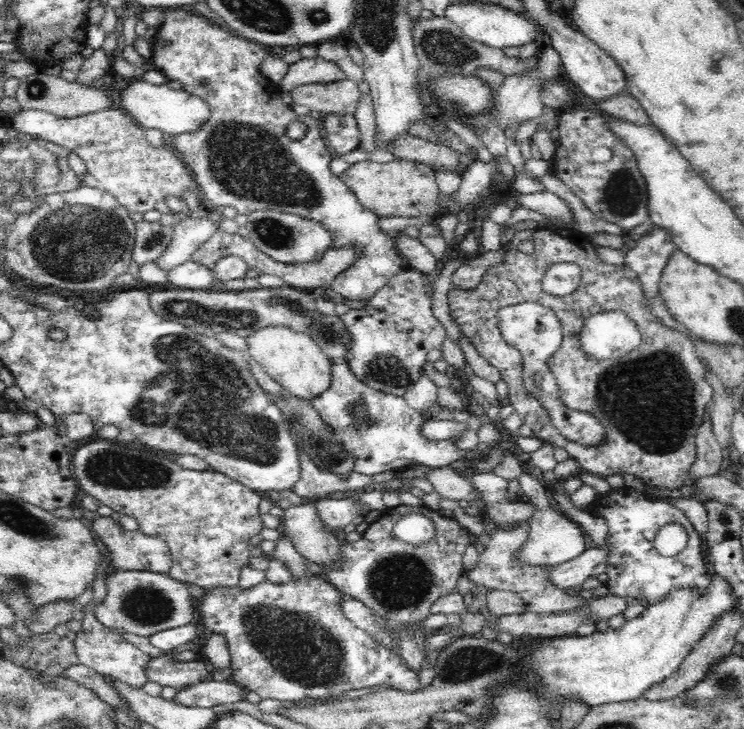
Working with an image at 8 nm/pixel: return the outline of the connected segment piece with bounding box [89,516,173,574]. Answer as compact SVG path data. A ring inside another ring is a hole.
M100 516L89 524L94 530L94 535L102 541L102 545L106 546L112 567L116 567L119 571L147 570L148 572L168 574L173 558L166 541L155 536L148 536L142 531L124 530L119 522L111 517Z

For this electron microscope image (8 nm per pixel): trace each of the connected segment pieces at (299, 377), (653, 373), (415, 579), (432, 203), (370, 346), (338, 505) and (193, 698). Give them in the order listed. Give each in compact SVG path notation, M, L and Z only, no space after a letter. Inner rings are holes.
M268 326L246 337L248 356L254 359L264 372L290 395L312 401L328 391L333 382L332 360L316 344L309 334L294 332L287 326Z
M536 228L536 229L526 229L515 232L514 236L506 243L505 246L505 259L503 263L492 266L486 270L486 272L481 276L479 284L474 289L461 289L457 287L450 288L448 292L448 306L450 309L450 316L458 324L460 328L461 335L466 335L468 339L470 339L470 343L474 344L476 350L480 355L482 355L492 366L496 366L498 371L502 374L502 379L505 383L508 384L508 394L511 406L515 408L516 412L520 414L520 417L524 420L524 425L528 426L534 431L534 437L541 439L542 441L549 443L553 446L558 446L560 448L566 449L570 454L570 457L573 457L576 461L579 462L579 466L581 471L589 472L594 475L602 475L603 477L610 476L612 474L633 474L634 476L643 480L645 484L652 485L655 487L662 487L665 489L679 489L689 478L690 466L693 466L694 462L697 460L697 450L696 447L696 434L698 434L698 427L702 424L702 418L706 416L707 406L710 404L713 398L713 389L710 383L705 376L705 365L706 363L695 353L695 346L692 343L692 339L687 336L686 333L680 330L673 330L672 328L668 328L667 326L662 326L660 321L650 312L649 306L645 303L645 296L643 293L642 285L640 284L638 275L634 270L632 270L627 264L622 265L610 265L602 262L598 254L596 253L597 247L592 243L592 240L587 235L582 235L574 228L556 228L556 229L544 229L544 228ZM524 240L533 240L535 242L534 251L531 254L525 254L518 250L518 244L520 242L524 242ZM561 262L570 262L574 264L578 264L580 269L582 269L582 278L580 280L580 284L578 284L578 288L572 292L572 294L566 294L566 296L554 296L552 294L548 294L544 292L544 289L541 287L542 277L544 273L552 266L553 264L558 264ZM522 303L538 303L542 306L545 306L547 309L550 309L551 312L555 313L555 316L559 318L559 322L561 323L561 329L563 330L563 341L561 345L558 346L557 350L554 350L554 354L550 355L548 362L546 365L549 366L551 370L551 374L556 378L556 382L558 382L558 390L559 390L559 401L562 402L563 408L566 410L576 411L578 413L587 413L592 415L598 419L600 424L602 424L603 429L605 430L605 439L601 440L601 442L597 443L592 447L581 446L580 444L571 442L569 439L566 439L560 432L557 432L557 428L552 425L551 417L549 416L549 410L546 407L543 407L543 404L539 402L533 394L530 394L526 391L525 384L523 383L523 358L521 357L521 352L507 344L504 338L502 338L501 332L499 331L499 326L497 325L497 312L504 307L514 306ZM608 311L622 311L628 315L630 320L633 320L639 328L641 332L641 340L640 344L638 344L638 348L636 350L632 350L628 354L624 354L622 358L618 358L618 360L602 360L602 363L599 364L597 360L590 360L580 348L579 334L584 326L584 321L592 314L596 314L599 312L608 312Z
M398 506L387 509L382 513L376 522L370 523L368 529L361 534L361 538L354 542L345 542L339 548L339 564L341 566L330 567L323 570L323 575L334 585L346 598L356 599L364 604L376 615L384 617L388 623L390 632L406 631L411 625L418 625L422 620L431 614L431 606L441 596L452 594L456 591L456 582L465 572L462 565L462 556L466 548L470 546L468 536L471 533L460 526L459 522L447 518L440 512L420 506ZM413 513L420 513L434 522L436 527L435 535L424 544L414 545L406 541L400 541L392 535L394 526L404 517Z
M365 160L350 165L340 178L349 186L362 206L379 217L420 218L424 215L426 218L433 218L437 214L441 192L437 184L437 174L427 164L401 160L387 163Z
M407 267L369 298L366 308L350 309L340 316L352 335L346 363L358 381L376 391L404 397L421 378L426 354L430 350L441 350L446 329L432 311L434 281L430 278L434 276L425 276Z
M355 498L322 499L316 503L316 511L320 521L334 529L342 531L348 524L360 515L361 500Z
M216 677L180 689L173 701L179 705L211 709L218 704L240 702L242 689L243 687L232 680Z

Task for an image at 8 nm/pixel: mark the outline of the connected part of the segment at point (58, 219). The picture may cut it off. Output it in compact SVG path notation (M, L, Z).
M82 184L82 186L76 190L70 190L70 192L60 192L56 190L42 198L41 204L30 213L18 214L13 223L14 228L8 232L8 236L6 236L6 239L3 241L4 254L2 254L2 256L4 256L6 266L8 266L10 270L14 270L20 278L32 280L32 282L38 282L38 284L44 284L44 288L54 286L54 288L60 288L60 290L74 290L74 292L80 292L80 290L90 292L96 290L96 292L100 292L100 290L108 290L108 288L114 284L114 279L118 275L127 272L128 266L133 259L133 248L137 229L135 224L130 217L129 210L118 205L113 197L110 197L105 190L101 190L99 187L88 187Z

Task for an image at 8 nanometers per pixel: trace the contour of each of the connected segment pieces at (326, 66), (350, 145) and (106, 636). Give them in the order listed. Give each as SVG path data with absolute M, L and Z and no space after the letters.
M320 57L301 58L288 66L288 72L277 84L279 90L291 94L294 88L304 84L332 84L347 78L346 73L338 64L328 62Z
M326 114L321 118L325 145L334 157L356 150L360 144L360 133L354 114Z
M92 600L83 608L82 628L76 632L76 638L73 640L79 663L96 670L100 674L111 676L111 678L125 682L134 688L142 689L142 686L148 682L146 668L152 660L151 657L136 645L130 644L122 634L112 632L108 627L102 625L94 613L96 605L96 602Z

